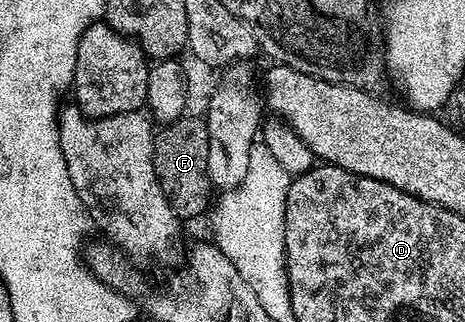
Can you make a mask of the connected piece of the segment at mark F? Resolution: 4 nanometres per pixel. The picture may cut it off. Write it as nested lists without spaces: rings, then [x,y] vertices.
[[[186,114],[180,120],[164,125],[153,138],[153,165],[157,182],[161,185],[171,210],[175,210],[178,218],[185,222],[192,216],[201,216],[204,212],[206,215],[211,204],[211,185],[207,174],[208,137],[204,119],[197,117],[196,120],[192,114]]]

